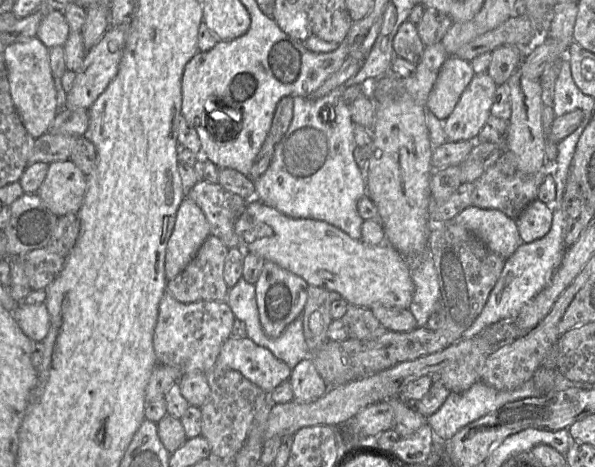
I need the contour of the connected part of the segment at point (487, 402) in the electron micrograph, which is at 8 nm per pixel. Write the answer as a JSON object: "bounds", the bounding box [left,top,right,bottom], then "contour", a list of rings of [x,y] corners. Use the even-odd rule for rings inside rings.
{"bounds":[427,377,541,440],"contour":[[[532,377],[513,390],[498,390],[479,380],[463,392],[451,392],[440,408],[427,417],[427,423],[438,440],[448,440],[467,424],[497,410],[506,403],[538,396],[541,396],[541,392],[536,388]]]}

